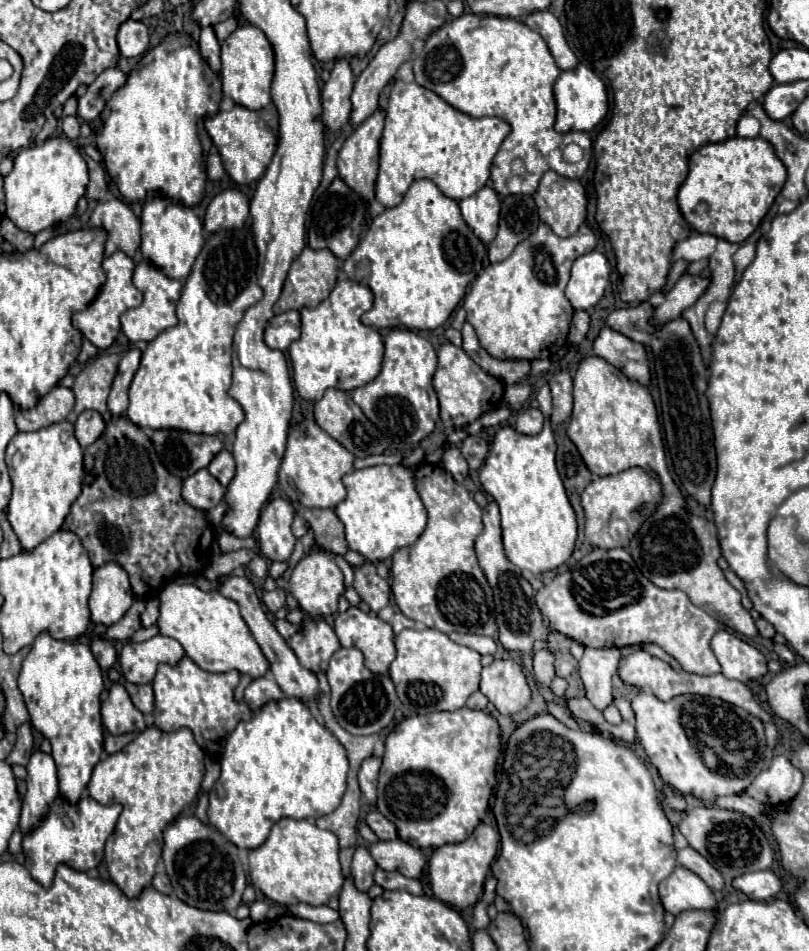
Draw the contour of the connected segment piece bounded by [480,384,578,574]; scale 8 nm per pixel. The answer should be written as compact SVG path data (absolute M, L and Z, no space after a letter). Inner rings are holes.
M548 384L540 388L536 399L545 417L544 430L536 436L526 436L510 426L500 428L480 470L480 484L484 492L490 494L492 500L500 506L504 552L514 566L530 570L532 574L562 566L570 558L578 534L576 514L568 502L554 462L556 442L549 421L552 398Z

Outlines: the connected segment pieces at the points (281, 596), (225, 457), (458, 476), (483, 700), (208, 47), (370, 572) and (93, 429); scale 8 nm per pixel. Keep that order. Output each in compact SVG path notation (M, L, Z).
M278 588L274 592L264 592L262 602L268 608L268 612L278 612L286 604L286 592L282 588Z
M220 450L220 454L216 454L216 458L210 462L208 470L214 478L220 480L222 486L228 486L234 478L234 456L228 450Z
M456 446L446 448L442 464L444 464L446 472L450 472L450 474L452 474L452 478L454 478L456 482L460 482L460 484L462 484L462 482L468 478L468 464L466 464L464 456L460 454L460 450L458 450Z
M474 692L468 702L466 702L466 708L472 708L472 710L486 710L486 704L488 704L488 698L482 694L482 692Z
M204 26L204 28L200 30L200 40L198 40L198 44L200 44L202 58L210 64L210 68L212 68L214 72L218 72L218 70L220 70L220 42L218 42L212 26Z
M364 562L354 568L354 590L374 612L388 606L390 586L376 574L376 566L372 562Z
M84 410L76 418L74 426L76 426L76 440L80 442L82 448L88 448L92 442L96 442L96 438L100 438L106 424L96 410Z

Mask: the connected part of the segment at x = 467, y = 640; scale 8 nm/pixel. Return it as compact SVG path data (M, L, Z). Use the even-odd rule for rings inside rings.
M452 632L450 638L454 642L460 642L462 646L468 646L480 654L494 654L496 652L496 644L490 636L476 636L476 634L456 634Z

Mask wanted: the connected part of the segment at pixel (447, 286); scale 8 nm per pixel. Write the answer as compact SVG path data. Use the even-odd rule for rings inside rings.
M416 180L404 194L402 204L384 210L372 218L358 248L344 262L344 272L350 280L370 286L374 292L374 306L362 316L362 322L372 328L408 328L434 330L442 326L458 302L464 298L468 284L482 272L486 246L470 232L460 216L458 202L444 196L430 180Z

